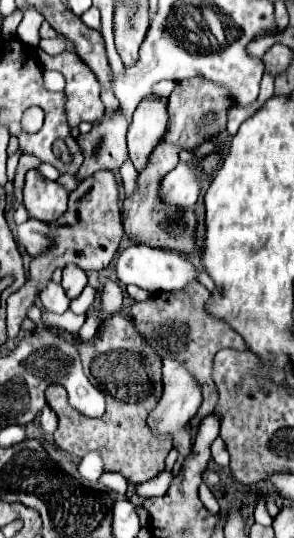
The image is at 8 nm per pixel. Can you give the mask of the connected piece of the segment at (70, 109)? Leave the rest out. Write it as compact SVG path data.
M37 49L37 59L43 69L59 71L67 85L65 85L65 115L71 129L75 129L79 123L95 123L101 119L105 107L99 97L99 83L93 71L77 57L73 51L63 51L61 55L47 55L45 51Z

